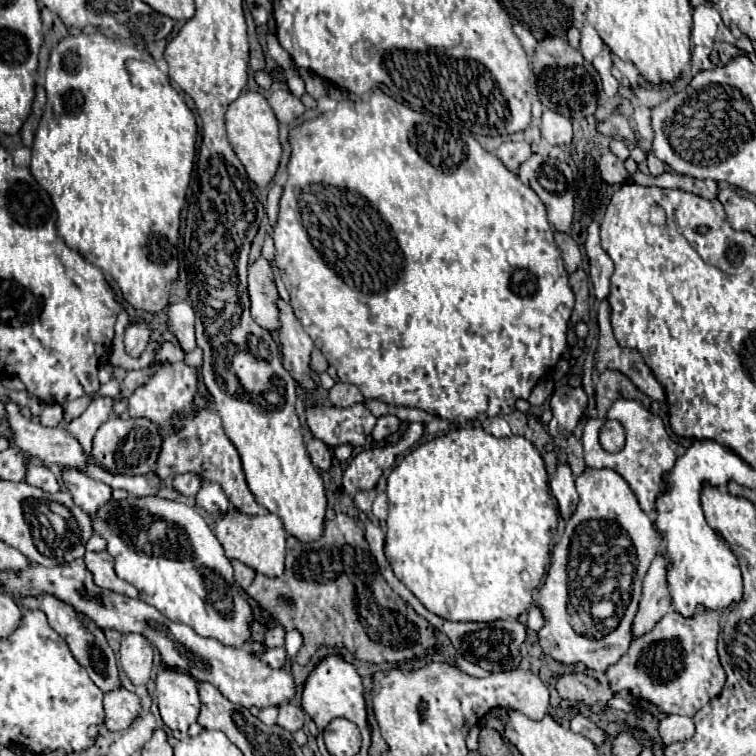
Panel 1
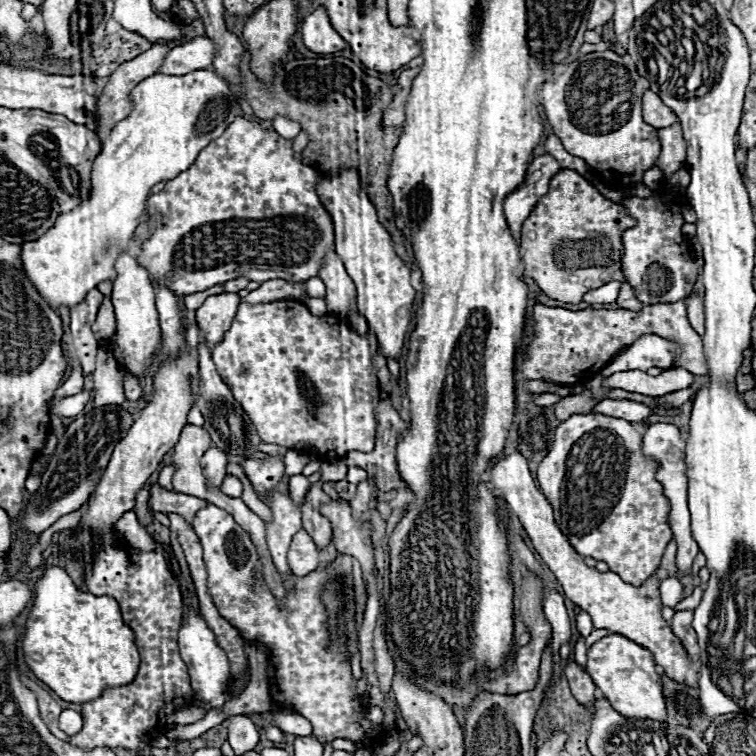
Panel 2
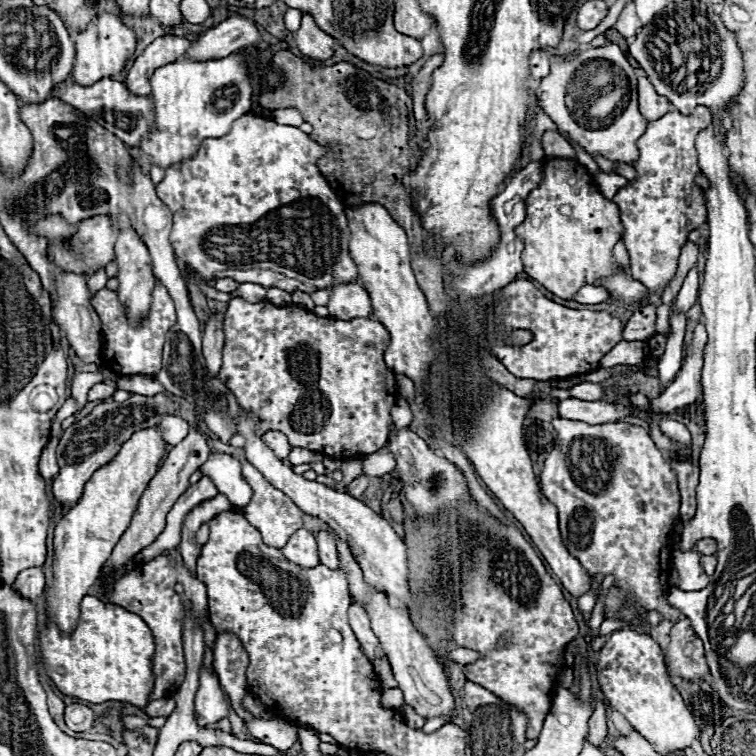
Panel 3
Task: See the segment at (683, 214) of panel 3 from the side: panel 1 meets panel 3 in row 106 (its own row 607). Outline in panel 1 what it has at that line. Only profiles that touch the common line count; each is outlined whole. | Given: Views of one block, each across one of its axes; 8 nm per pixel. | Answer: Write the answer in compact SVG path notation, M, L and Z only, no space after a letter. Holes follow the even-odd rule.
M698 606L690 618L684 618L678 612L668 612L664 618L660 618L656 622L656 626L652 630L648 630L642 636L636 636L632 640L628 652L614 666L608 666L610 690L614 694L628 690L636 698L656 704L664 714L694 716L702 706L706 706L712 698L716 698L722 692L722 686L726 682L726 672L720 664L718 650L716 650L718 632L720 632L718 612L714 612L714 610L706 610L704 606Z

